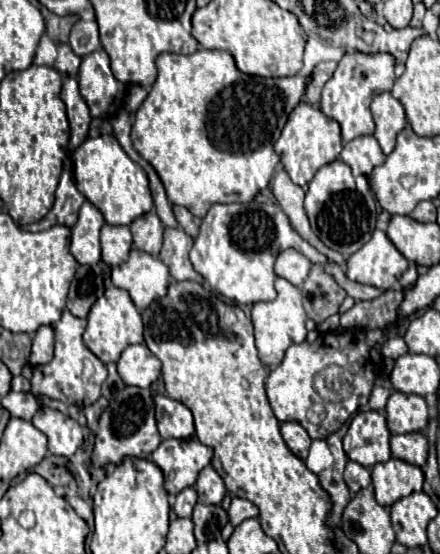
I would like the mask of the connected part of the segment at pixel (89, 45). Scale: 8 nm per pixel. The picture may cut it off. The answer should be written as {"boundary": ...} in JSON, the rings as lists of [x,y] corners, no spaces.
{"boundary":[[[78,21],[70,33],[70,47],[78,57],[84,57],[100,47],[96,21]]]}

